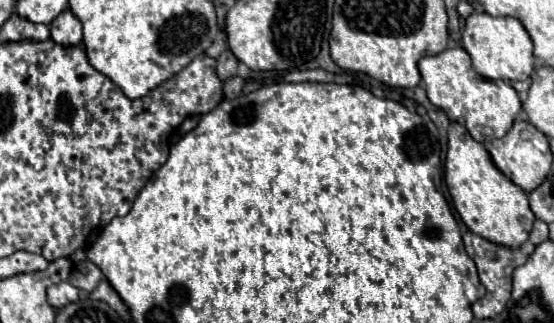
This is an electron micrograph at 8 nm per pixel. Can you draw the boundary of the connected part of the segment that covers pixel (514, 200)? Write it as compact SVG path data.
M450 123L445 161L444 177L452 195L452 203L468 229L496 245L520 249L528 241L536 221L528 203L528 195L518 185L508 181L508 177L504 177L496 165L492 165L484 145L474 141L460 123Z

